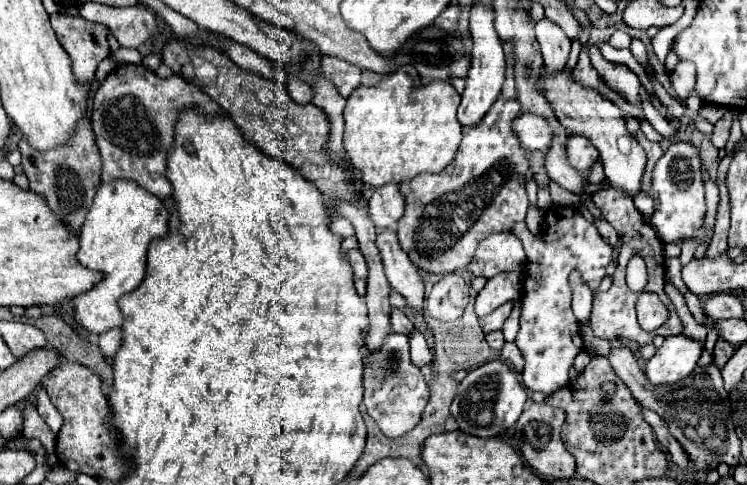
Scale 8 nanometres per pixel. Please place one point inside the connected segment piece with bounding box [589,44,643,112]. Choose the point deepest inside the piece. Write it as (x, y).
(618, 77)

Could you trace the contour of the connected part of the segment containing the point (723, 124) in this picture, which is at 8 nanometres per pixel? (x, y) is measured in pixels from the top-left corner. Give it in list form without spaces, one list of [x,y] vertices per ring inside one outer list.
[[[727,112],[717,124],[715,124],[715,130],[711,134],[711,140],[717,148],[725,148],[727,140],[729,140],[729,128],[731,128],[731,114]]]

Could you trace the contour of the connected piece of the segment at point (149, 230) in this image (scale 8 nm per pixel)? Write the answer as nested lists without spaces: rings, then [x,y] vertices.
[[[131,180],[103,182],[95,194],[95,200],[87,212],[81,228],[81,248],[77,258],[83,266],[99,270],[105,278],[85,294],[73,298],[77,322],[93,334],[117,328],[123,322],[117,300],[121,294],[135,290],[145,276],[145,256],[149,242],[165,238],[169,234],[169,210],[157,196],[143,192]]]

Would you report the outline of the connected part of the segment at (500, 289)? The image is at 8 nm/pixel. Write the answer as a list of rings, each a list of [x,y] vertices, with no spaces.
[[[501,272],[487,280],[485,288],[477,294],[475,314],[487,316],[505,302],[515,302],[523,296],[523,274],[521,272]]]

